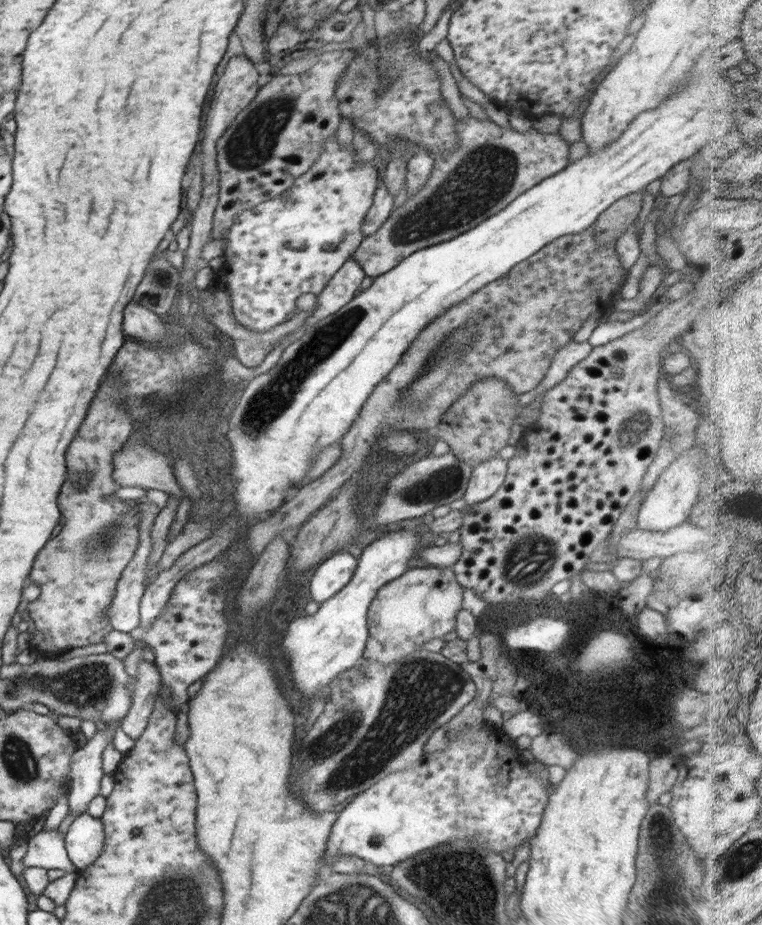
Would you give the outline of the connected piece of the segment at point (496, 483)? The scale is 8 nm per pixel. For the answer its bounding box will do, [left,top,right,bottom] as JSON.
[462,456,508,505]

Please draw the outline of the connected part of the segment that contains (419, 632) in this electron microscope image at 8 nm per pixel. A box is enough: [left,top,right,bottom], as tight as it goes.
[362,567,463,664]

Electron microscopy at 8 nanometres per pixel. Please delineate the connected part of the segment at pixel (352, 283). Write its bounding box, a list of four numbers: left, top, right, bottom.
[305,257,365,326]

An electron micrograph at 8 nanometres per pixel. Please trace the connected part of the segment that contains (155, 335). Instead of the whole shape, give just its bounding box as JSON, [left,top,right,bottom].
[124,301,179,344]

